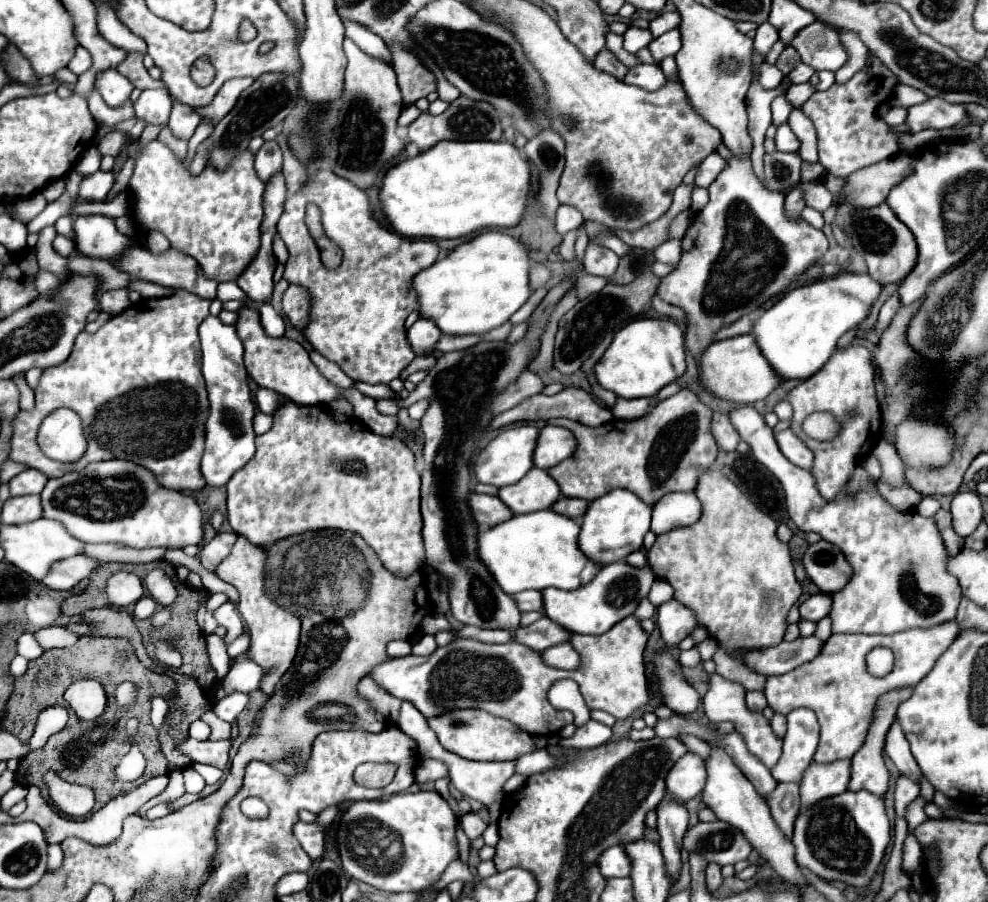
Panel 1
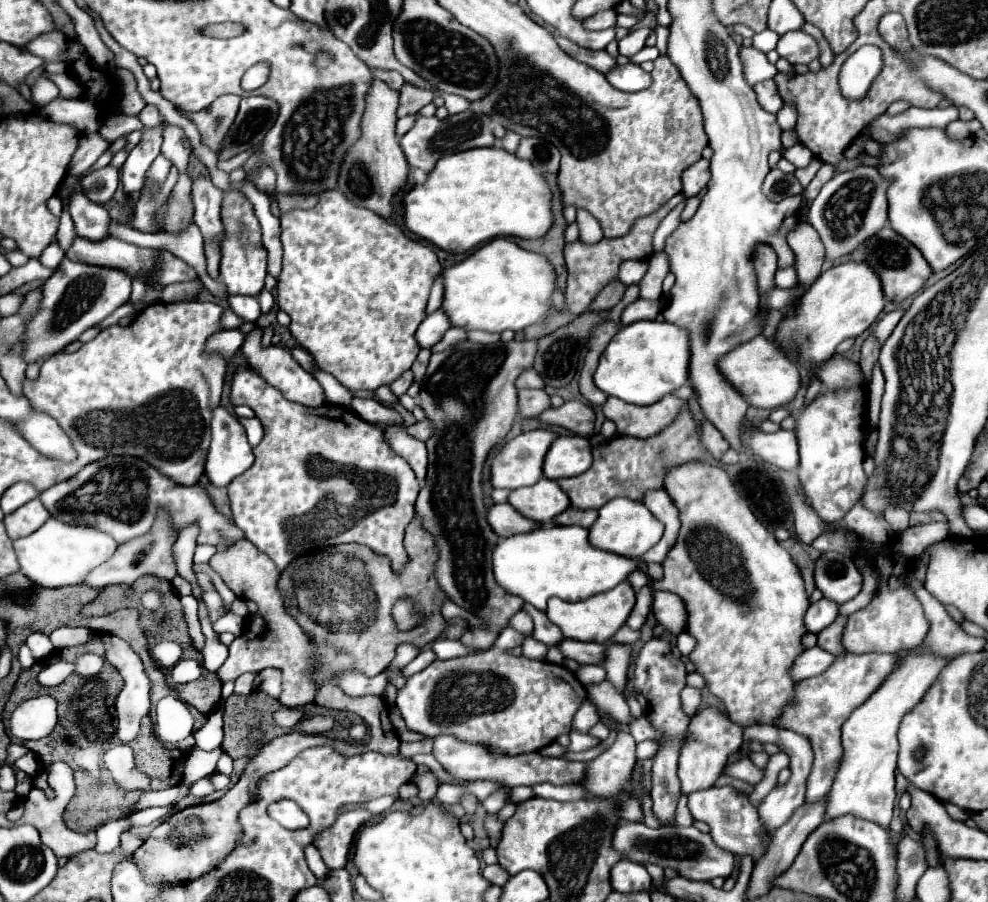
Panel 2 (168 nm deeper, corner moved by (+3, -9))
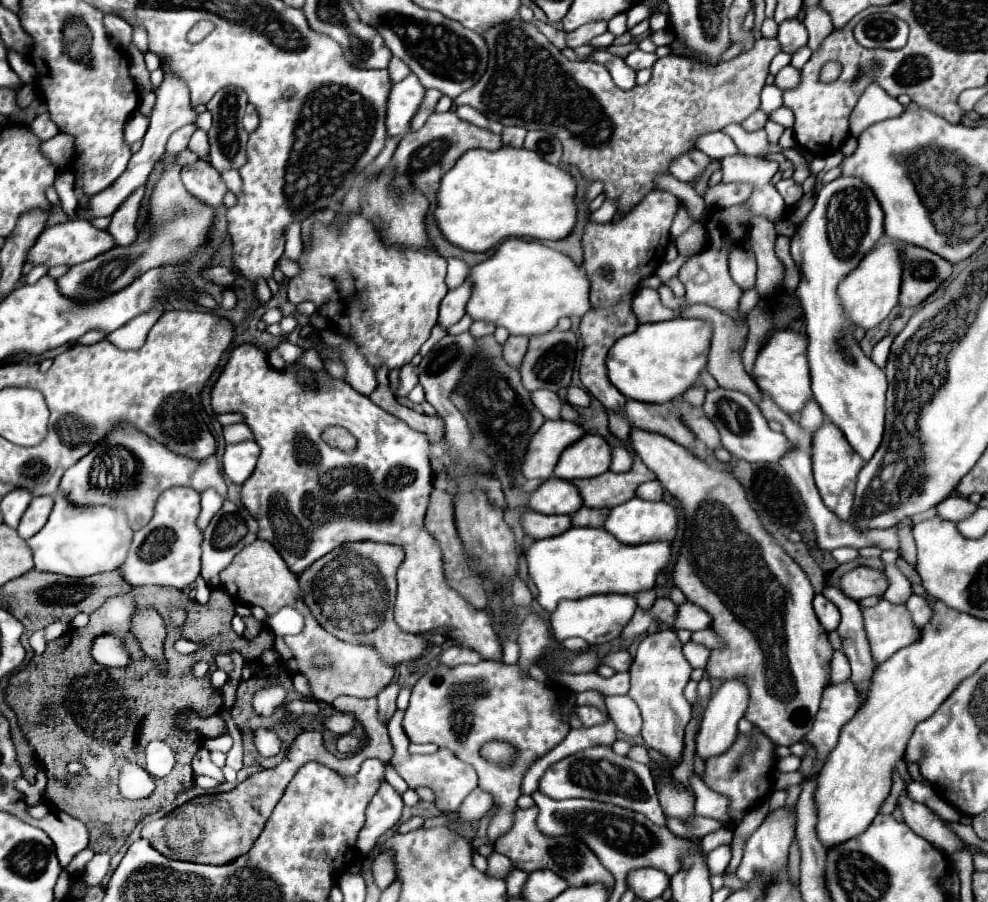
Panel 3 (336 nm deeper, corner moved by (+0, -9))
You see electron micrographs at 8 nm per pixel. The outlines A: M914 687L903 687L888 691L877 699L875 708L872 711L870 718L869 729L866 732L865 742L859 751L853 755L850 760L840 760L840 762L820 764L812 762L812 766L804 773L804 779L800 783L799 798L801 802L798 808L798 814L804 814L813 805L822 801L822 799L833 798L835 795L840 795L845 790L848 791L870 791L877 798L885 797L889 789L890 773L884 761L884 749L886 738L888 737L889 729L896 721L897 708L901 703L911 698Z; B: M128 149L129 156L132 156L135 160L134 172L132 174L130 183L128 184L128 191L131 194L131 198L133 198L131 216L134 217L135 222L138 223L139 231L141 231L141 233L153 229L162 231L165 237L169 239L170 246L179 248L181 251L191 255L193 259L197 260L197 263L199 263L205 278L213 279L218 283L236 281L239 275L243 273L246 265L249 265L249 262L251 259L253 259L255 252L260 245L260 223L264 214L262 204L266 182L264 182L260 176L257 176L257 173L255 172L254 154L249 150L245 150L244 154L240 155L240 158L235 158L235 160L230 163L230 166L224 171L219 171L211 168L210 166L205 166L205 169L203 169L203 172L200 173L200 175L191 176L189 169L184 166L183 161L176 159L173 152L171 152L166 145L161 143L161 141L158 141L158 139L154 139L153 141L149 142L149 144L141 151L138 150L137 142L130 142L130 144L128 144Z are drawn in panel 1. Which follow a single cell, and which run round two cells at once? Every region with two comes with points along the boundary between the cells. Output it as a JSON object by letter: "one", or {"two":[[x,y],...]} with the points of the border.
{"A":{"two":[[850,760],[849,775],[847,789]]},"B":"one"}

